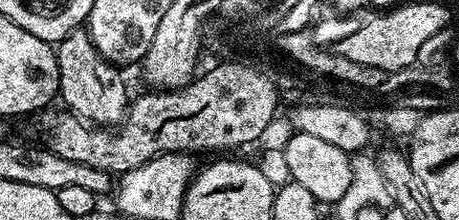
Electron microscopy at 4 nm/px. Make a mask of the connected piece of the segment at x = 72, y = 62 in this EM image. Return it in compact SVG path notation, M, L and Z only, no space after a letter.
M78 30L71 33L67 38L63 38L61 43L56 45L57 65L59 66L59 100L68 111L74 116L81 117L82 120L94 126L117 126L125 119L125 111L130 106L130 93L125 93L125 80L121 77L122 69L113 64L110 60L105 60L99 50L95 50L95 42L91 42L88 31Z

